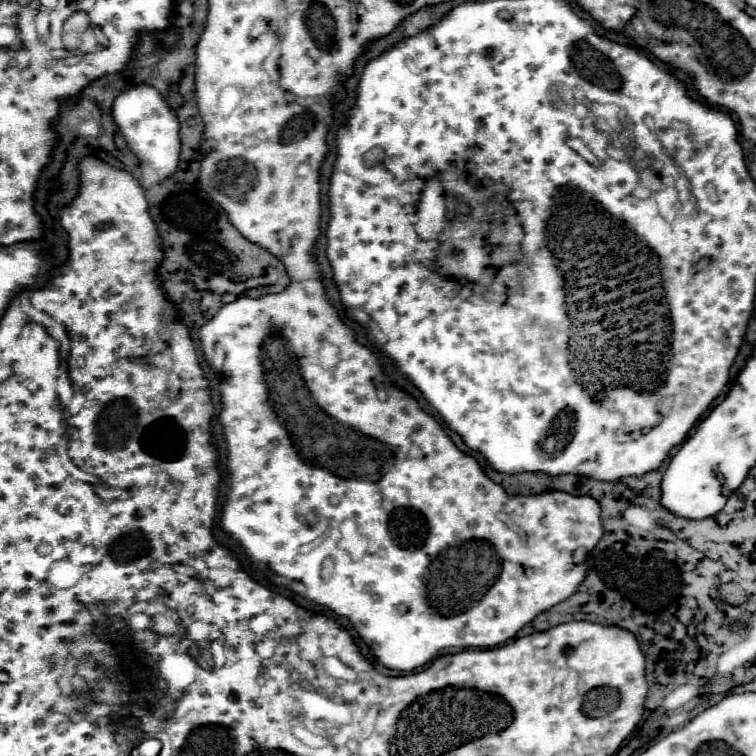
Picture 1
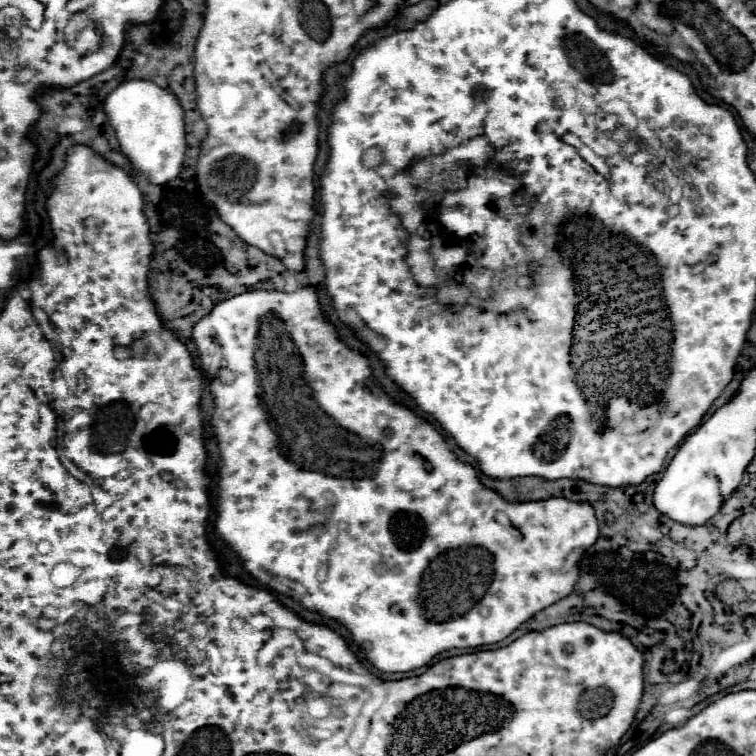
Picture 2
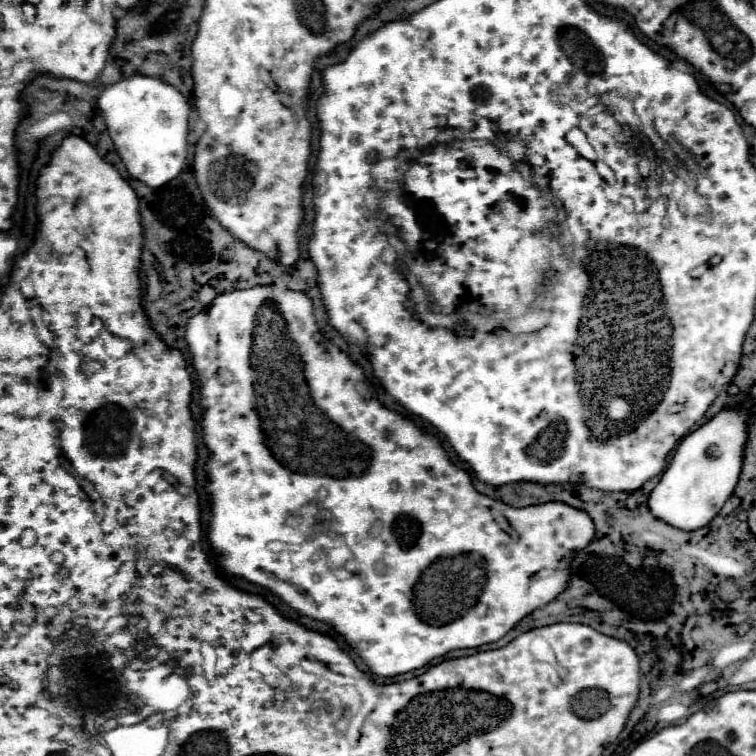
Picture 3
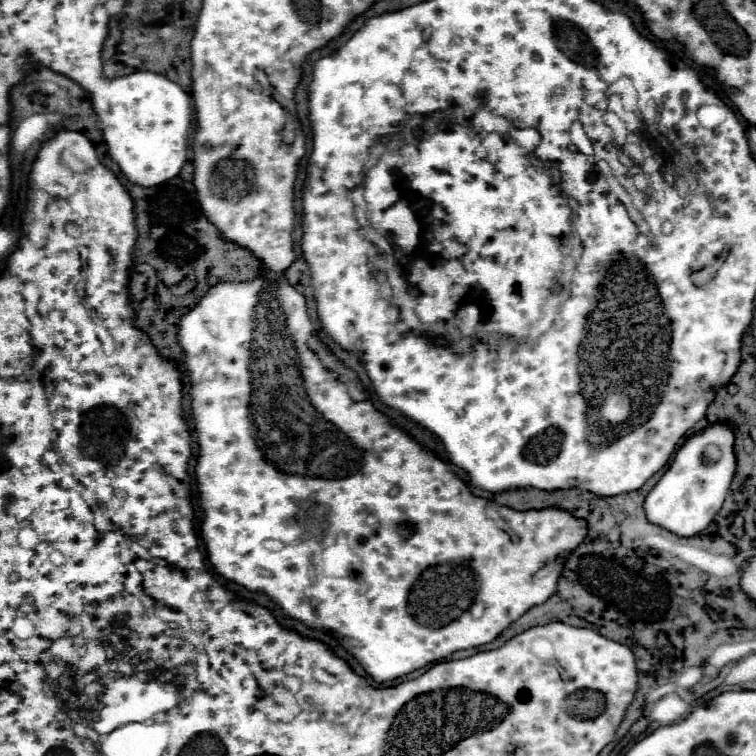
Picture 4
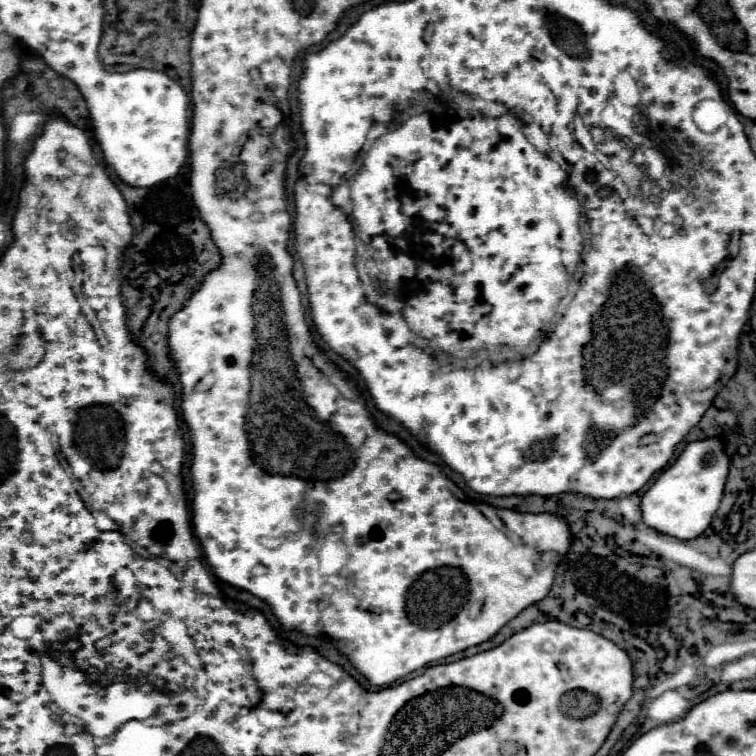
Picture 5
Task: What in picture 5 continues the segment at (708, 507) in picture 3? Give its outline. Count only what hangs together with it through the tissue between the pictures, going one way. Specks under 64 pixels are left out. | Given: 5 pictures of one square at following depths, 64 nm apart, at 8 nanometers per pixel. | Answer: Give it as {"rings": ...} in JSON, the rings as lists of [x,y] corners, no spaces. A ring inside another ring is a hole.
{"rings":[[[708,438],[692,442],[684,448],[678,460],[660,474],[660,478],[642,496],[642,522],[660,534],[678,540],[698,538],[716,514],[724,484],[728,478],[728,456],[724,454],[722,440]]]}

